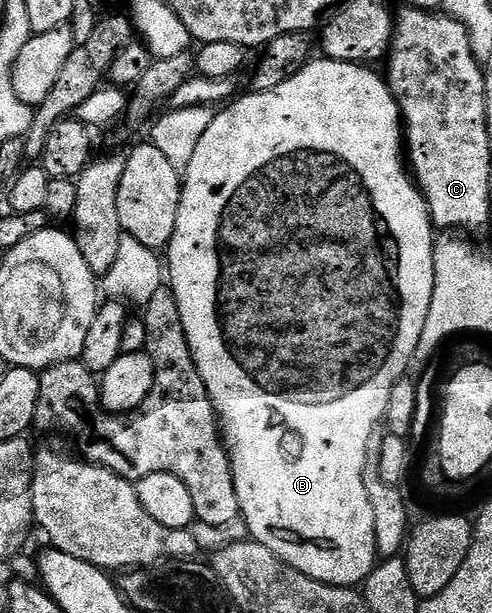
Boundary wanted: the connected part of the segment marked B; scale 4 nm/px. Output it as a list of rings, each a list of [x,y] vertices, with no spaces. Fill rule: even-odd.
[[[315,57],[300,71],[288,77],[281,85],[277,85],[277,89],[255,91],[250,93],[251,95],[243,93],[230,105],[224,106],[216,114],[209,129],[205,129],[205,137],[201,137],[197,149],[193,152],[193,161],[189,161],[187,170],[182,176],[183,192],[177,213],[177,229],[173,229],[173,237],[165,251],[165,263],[169,268],[169,286],[175,292],[176,303],[180,307],[183,332],[187,334],[191,355],[195,358],[201,381],[205,381],[207,395],[215,407],[217,422],[221,428],[221,438],[226,446],[227,455],[231,458],[231,472],[237,489],[239,513],[247,523],[250,538],[256,543],[265,545],[265,549],[272,551],[278,559],[288,563],[301,574],[307,575],[310,579],[327,583],[330,587],[355,587],[362,584],[377,565],[375,534],[373,533],[373,508],[369,505],[369,496],[365,493],[365,481],[361,481],[361,469],[365,469],[365,453],[369,433],[372,432],[375,425],[384,422],[389,397],[393,393],[393,385],[397,385],[397,381],[408,374],[407,366],[415,359],[415,350],[421,341],[425,321],[429,317],[429,305],[433,301],[433,281],[435,280],[437,239],[436,236],[431,236],[433,224],[431,215],[427,211],[427,202],[423,200],[422,191],[409,178],[408,172],[405,170],[404,160],[401,158],[401,148],[405,143],[405,135],[401,130],[399,106],[395,104],[395,99],[391,96],[391,89],[387,85],[386,78],[380,72],[378,75],[377,72],[370,71],[369,68],[370,66],[358,63],[342,63],[336,59]]]

